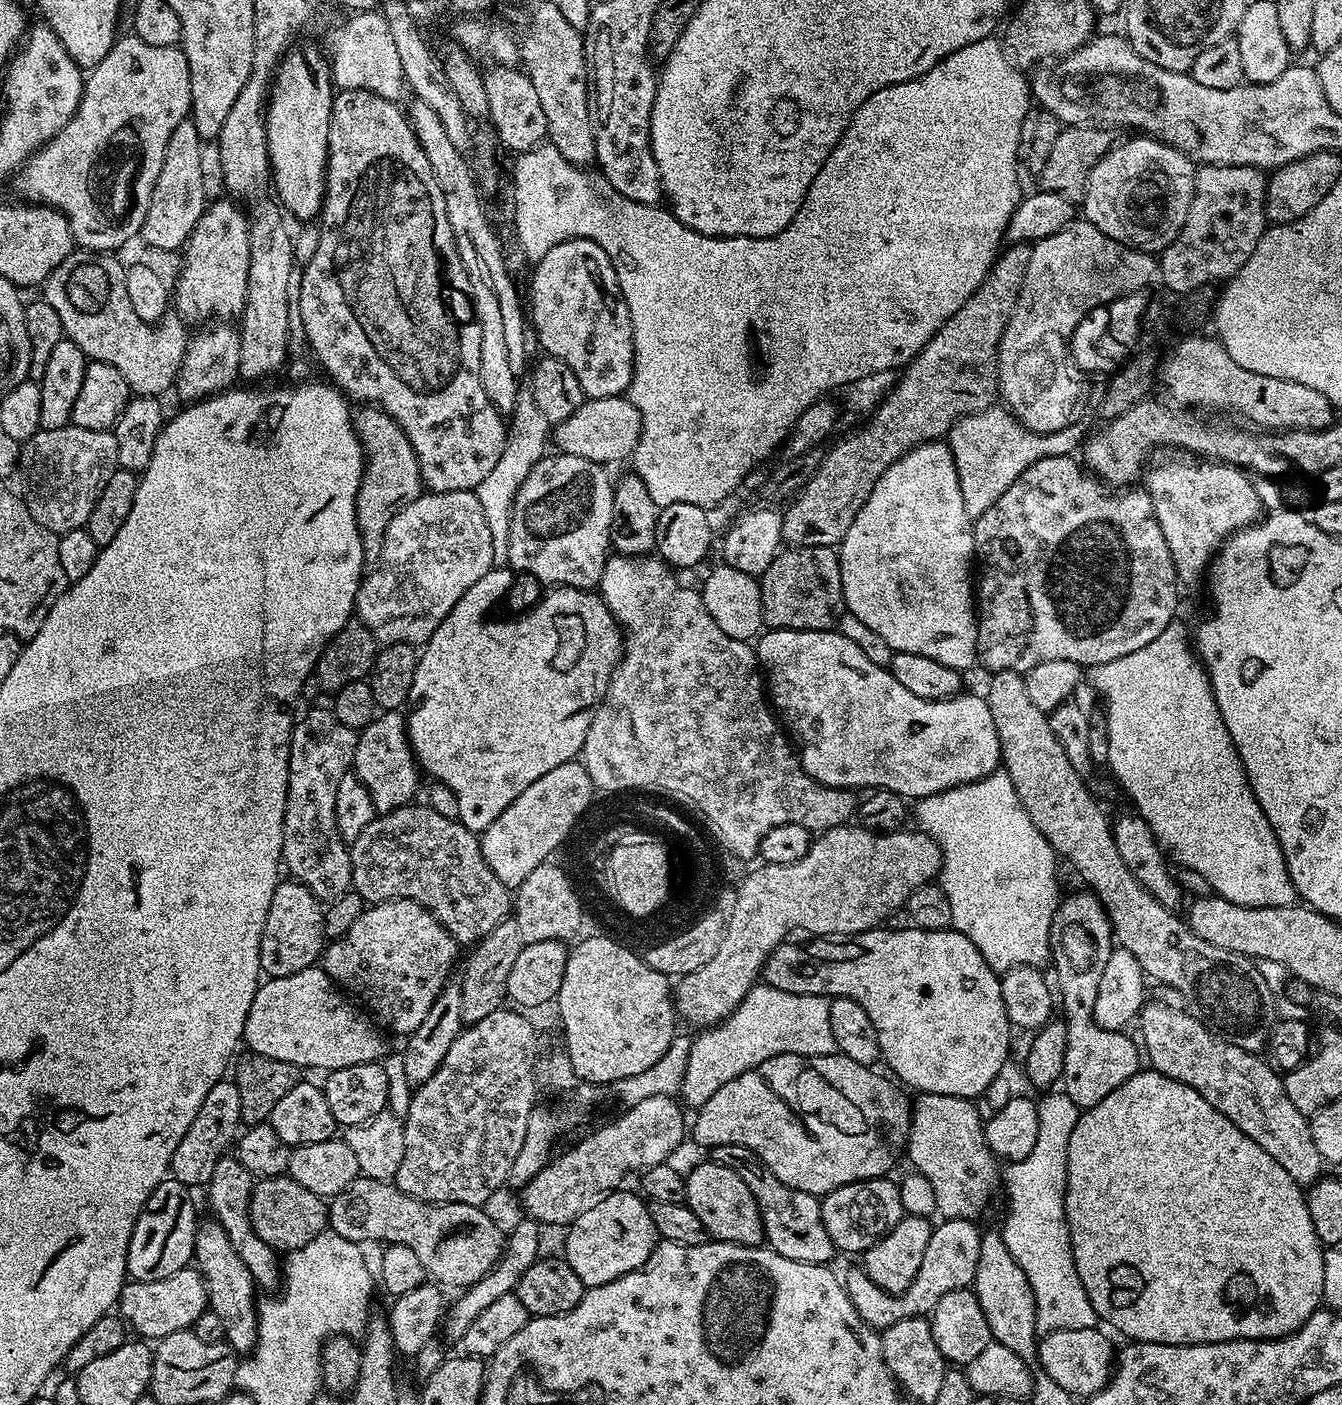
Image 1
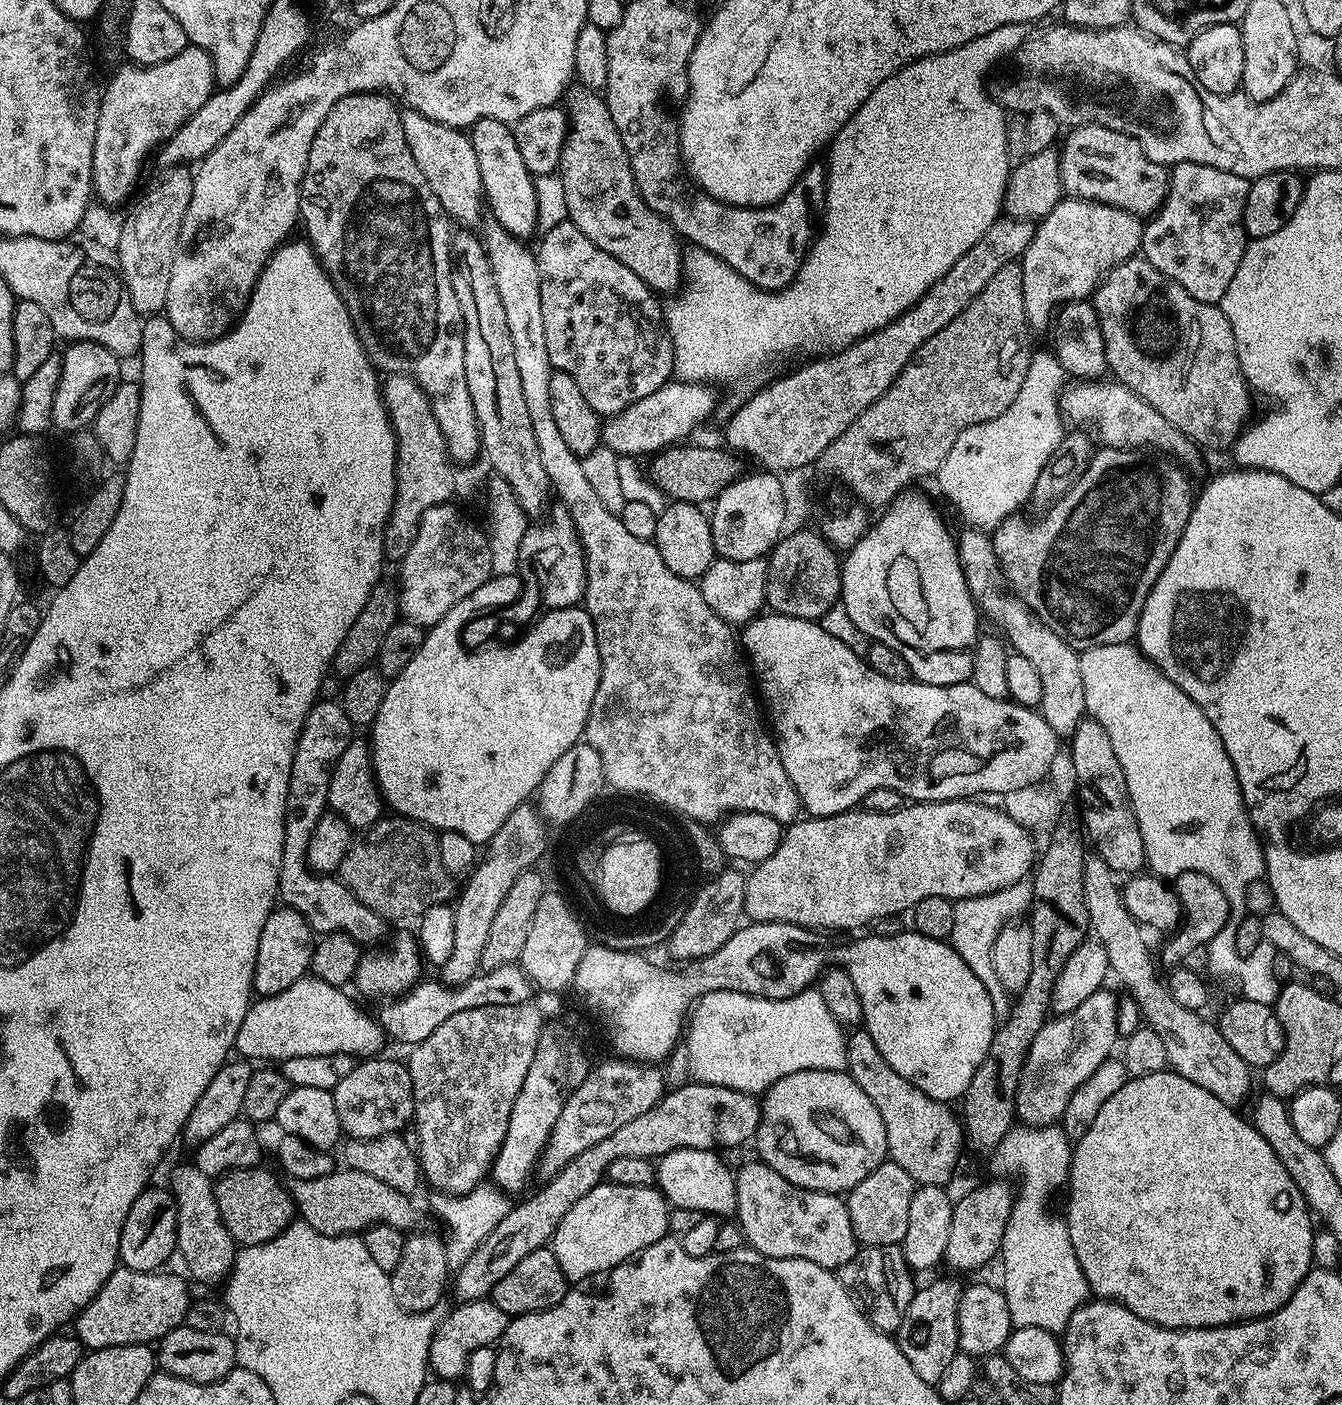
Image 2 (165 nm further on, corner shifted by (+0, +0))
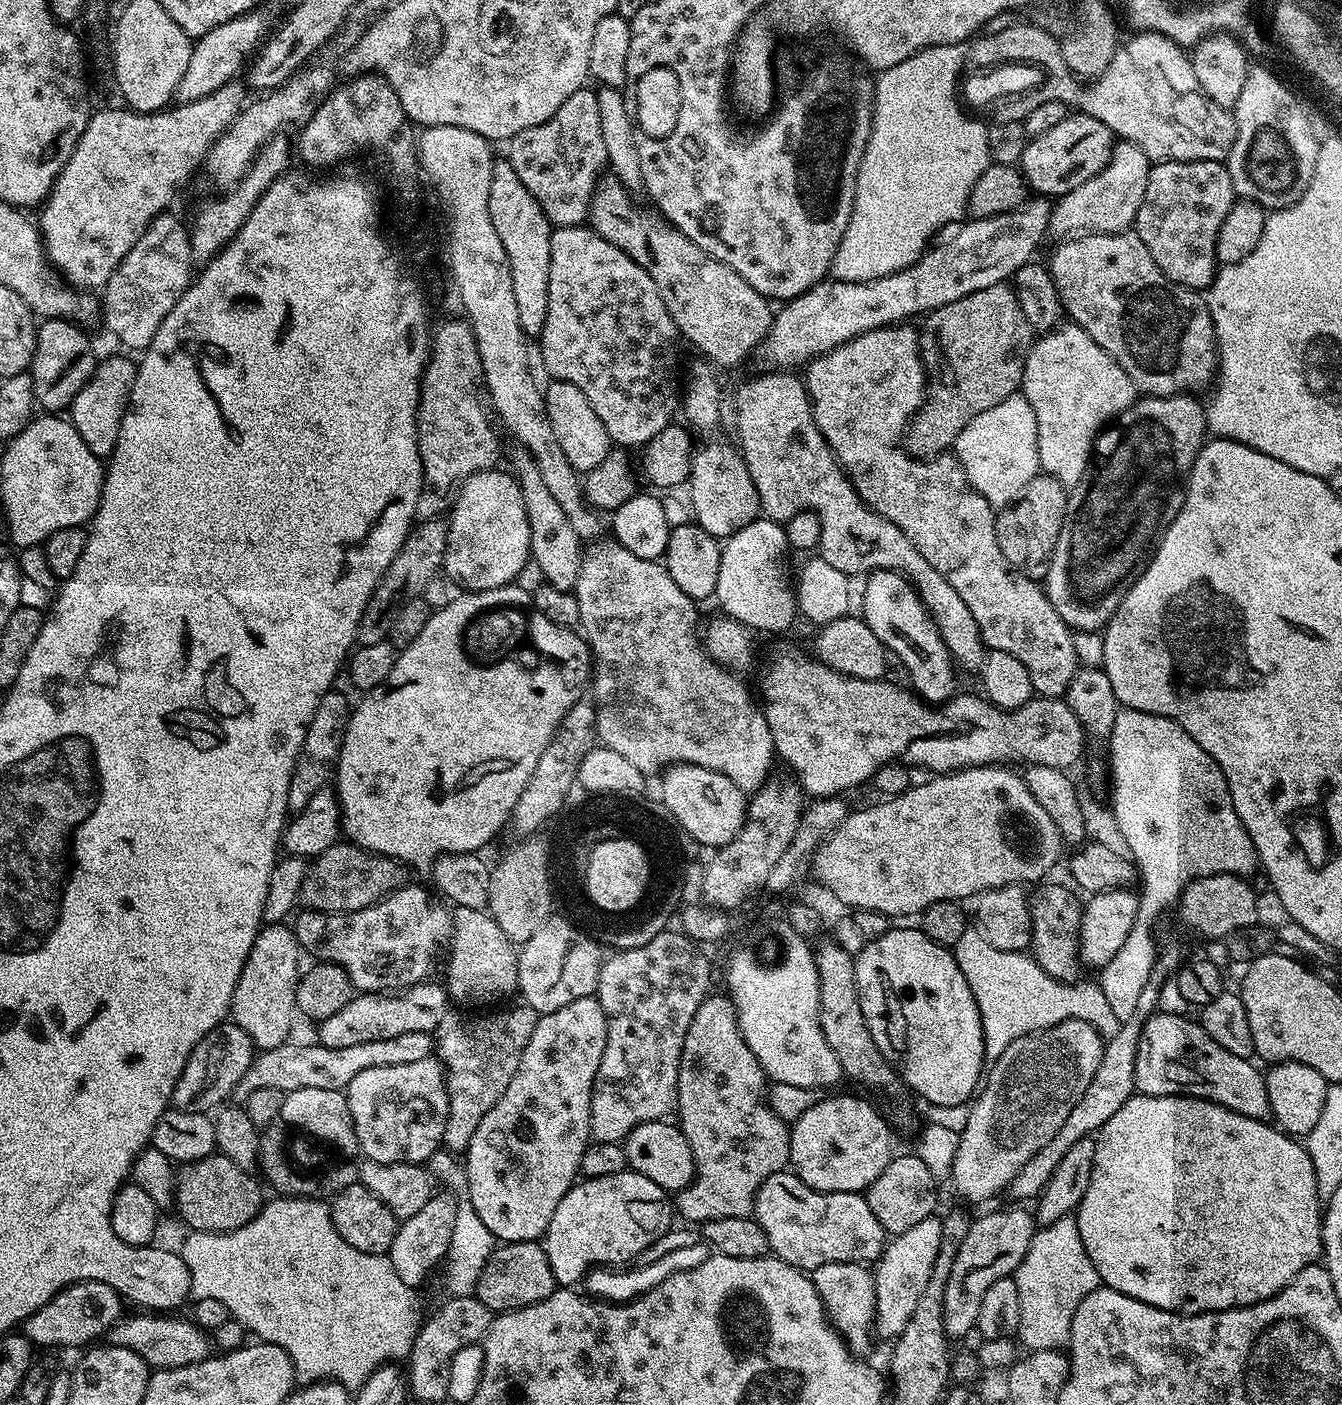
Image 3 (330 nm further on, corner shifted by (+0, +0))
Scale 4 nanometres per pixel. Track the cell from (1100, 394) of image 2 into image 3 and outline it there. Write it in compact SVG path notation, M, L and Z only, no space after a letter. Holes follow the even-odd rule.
M1071 322L1061 323L1052 331L1043 333L1033 343L1024 363L1022 394L1030 402L1034 418L1038 422L1040 467L1069 490L1075 488L1076 483L1087 472L1094 455L1094 445L1105 425L1115 421L1120 413L1138 399L1138 389L1126 370L1122 370L1122 366L1118 366L1118 362L1114 362L1114 358L1110 358L1110 354L1106 354L1106 350L1102 350L1102 346L1098 346L1098 342L1090 338L1090 334L1086 334L1086 330Z

